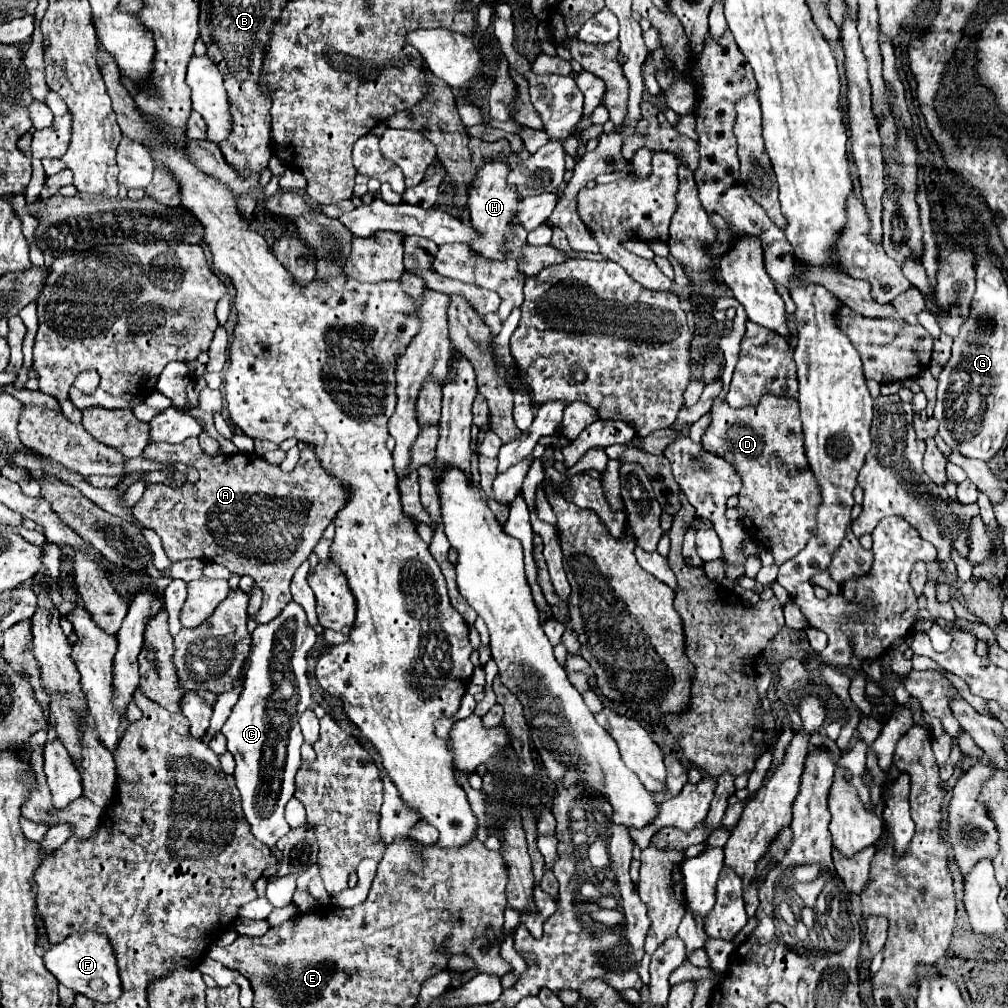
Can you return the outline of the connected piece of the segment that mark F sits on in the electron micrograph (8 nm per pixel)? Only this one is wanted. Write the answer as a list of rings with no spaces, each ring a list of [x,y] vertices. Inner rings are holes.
[[[78,931],[78,933],[68,935],[64,941],[56,943],[44,955],[44,965],[58,979],[58,983],[62,983],[62,985],[74,989],[76,993],[82,993],[94,1001],[112,1003],[122,995],[122,983],[120,983],[118,963],[114,957],[114,947],[110,945],[110,941],[104,933]]]

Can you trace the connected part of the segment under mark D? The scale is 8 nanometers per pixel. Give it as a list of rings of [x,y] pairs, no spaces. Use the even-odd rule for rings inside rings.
[[[764,395],[758,407],[746,409],[732,409],[720,397],[714,399],[712,405],[712,425],[706,429],[702,437],[702,445],[706,451],[724,457],[726,461],[734,463],[738,475],[744,481],[742,491],[738,493],[738,513],[744,529],[748,531],[750,539],[756,539],[764,549],[768,549],[774,557],[774,565],[780,567],[794,555],[798,555],[810,537],[816,535],[816,507],[820,501],[816,479],[808,467],[802,443],[802,423],[798,417],[798,401],[792,397],[774,397]]]

